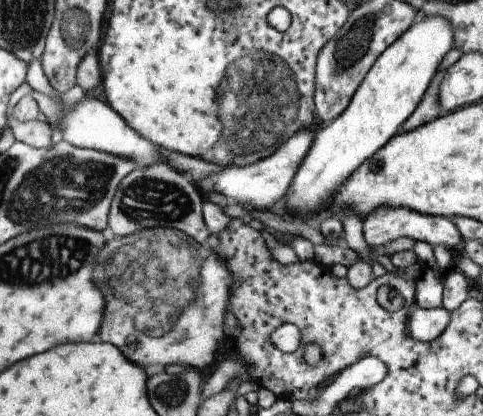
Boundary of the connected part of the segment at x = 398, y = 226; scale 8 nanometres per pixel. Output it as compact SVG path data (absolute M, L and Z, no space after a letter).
M377 208L373 210L369 216L363 218L363 238L369 246L383 246L395 238L401 238L401 236L407 236L407 238L413 238L417 242L427 242L431 244L433 248L435 246L445 246L447 250L455 250L455 246L463 240L463 236L459 234L457 226L449 220L449 218L441 218L441 216L423 216L423 214L415 214L411 210L405 210L405 208L399 208L399 210L391 210L391 208Z

